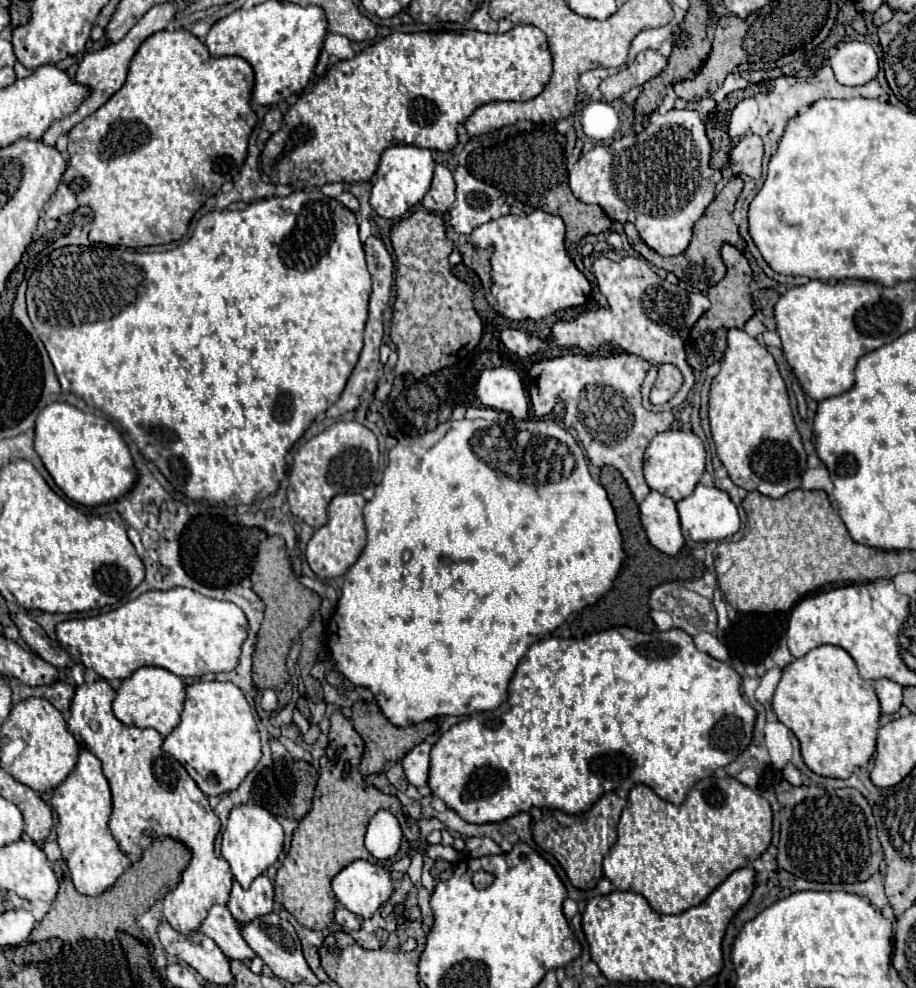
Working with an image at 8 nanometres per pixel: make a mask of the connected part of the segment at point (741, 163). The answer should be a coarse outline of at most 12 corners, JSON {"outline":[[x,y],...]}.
{"outline":[[748,134],[732,148],[724,176],[746,174],[758,180],[762,140]]}

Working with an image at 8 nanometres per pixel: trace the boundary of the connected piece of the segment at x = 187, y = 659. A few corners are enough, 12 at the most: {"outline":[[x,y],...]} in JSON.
{"outline":[[190,588],[150,590],[56,626],[106,680],[140,666],[230,672],[244,612]]}

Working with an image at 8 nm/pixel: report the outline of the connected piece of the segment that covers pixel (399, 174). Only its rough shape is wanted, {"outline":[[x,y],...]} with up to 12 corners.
{"outline":[[382,152],[370,206],[382,218],[412,210],[434,174],[432,152]]}

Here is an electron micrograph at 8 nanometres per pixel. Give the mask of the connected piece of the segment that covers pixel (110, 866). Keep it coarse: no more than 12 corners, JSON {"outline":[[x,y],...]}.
{"outline":[[80,750],[52,794],[74,888],[102,894],[128,868],[108,830],[110,788]]}

